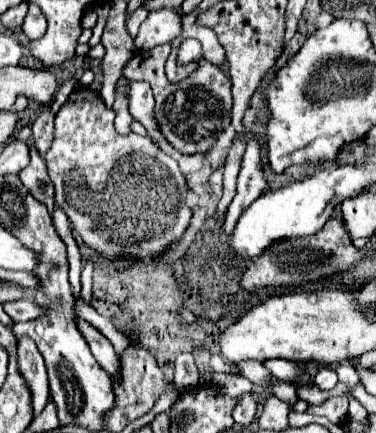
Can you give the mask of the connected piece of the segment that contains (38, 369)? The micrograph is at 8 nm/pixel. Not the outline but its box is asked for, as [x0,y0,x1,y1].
[18,335,50,415]

